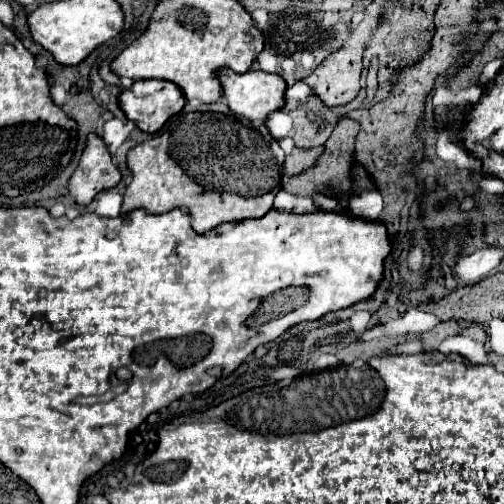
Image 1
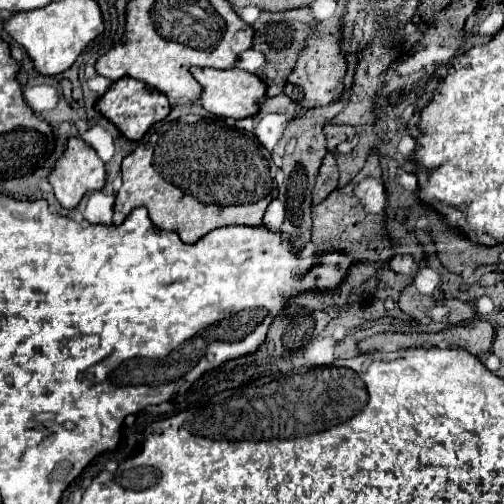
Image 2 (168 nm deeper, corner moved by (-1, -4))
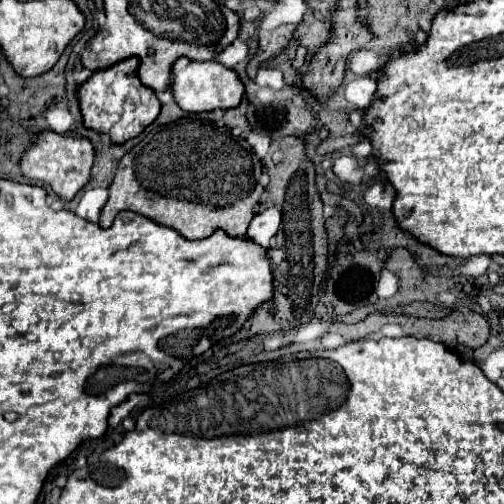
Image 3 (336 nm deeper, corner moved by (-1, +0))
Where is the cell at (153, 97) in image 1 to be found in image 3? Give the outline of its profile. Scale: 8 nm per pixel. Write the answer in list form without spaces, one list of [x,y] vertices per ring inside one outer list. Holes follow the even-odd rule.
[[[136,59],[120,61],[116,65],[110,65],[108,69],[94,71],[88,81],[76,89],[84,127],[98,133],[108,133],[110,141],[116,145],[138,137],[160,113],[160,101],[156,99],[152,89],[140,83],[136,69]]]

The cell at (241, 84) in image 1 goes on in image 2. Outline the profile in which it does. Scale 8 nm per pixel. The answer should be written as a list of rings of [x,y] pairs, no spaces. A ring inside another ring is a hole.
[[[192,67],[190,71],[196,77],[196,81],[204,87],[204,93],[200,97],[200,105],[206,111],[210,111],[218,117],[232,117],[232,119],[246,119],[246,117],[258,115],[258,111],[260,111],[258,99],[266,97],[264,81],[260,81],[258,75],[242,71],[242,69],[200,69],[200,67]]]

